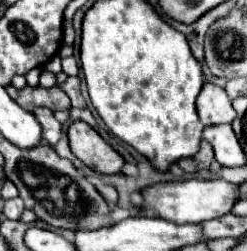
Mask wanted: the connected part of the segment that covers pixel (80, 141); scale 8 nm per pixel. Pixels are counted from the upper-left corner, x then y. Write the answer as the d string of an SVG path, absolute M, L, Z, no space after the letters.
M73 123L69 127L69 145L71 151L93 171L101 175L113 175L121 173L121 167L125 165L123 157L87 123Z

